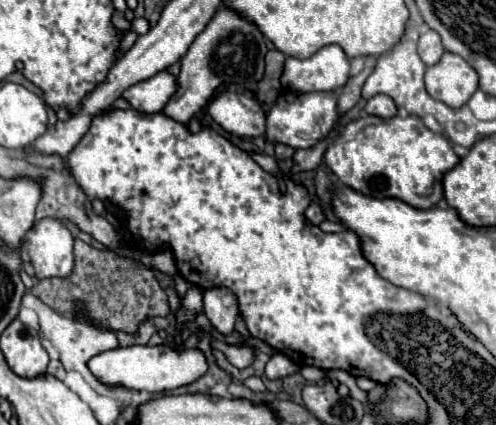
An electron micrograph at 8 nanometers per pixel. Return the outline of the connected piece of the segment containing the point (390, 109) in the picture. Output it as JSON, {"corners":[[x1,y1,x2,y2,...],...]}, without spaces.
{"corners":[[377,94,377,96,367,100,365,112,373,114,373,116,379,116,379,118,393,118,397,114,397,106,395,106,395,102,389,96]]}

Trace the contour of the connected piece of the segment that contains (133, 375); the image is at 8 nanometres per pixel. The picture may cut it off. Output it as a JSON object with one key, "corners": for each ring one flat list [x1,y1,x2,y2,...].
{"corners":[[129,346,129,348,115,348,103,354,97,354,89,360,91,372,105,384,119,384,133,390,147,390,147,392,169,392,181,386,189,386,209,370,207,358,197,348,177,350,173,346]]}

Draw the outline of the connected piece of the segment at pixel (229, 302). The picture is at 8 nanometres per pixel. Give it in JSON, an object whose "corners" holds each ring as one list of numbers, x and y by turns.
{"corners":[[211,288,205,292,203,296,205,302,205,316,211,320,211,324,221,332,221,334,231,334,233,332,233,324,239,316,239,308,237,308,237,298,233,296,233,292,229,292,227,288]]}

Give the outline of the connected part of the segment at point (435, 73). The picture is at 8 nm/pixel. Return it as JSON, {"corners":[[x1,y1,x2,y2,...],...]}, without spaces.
{"corners":[[445,52,435,66,425,72,425,88,431,98,447,104,449,108,461,108,469,102,479,86,477,72,471,64,451,52]]}

